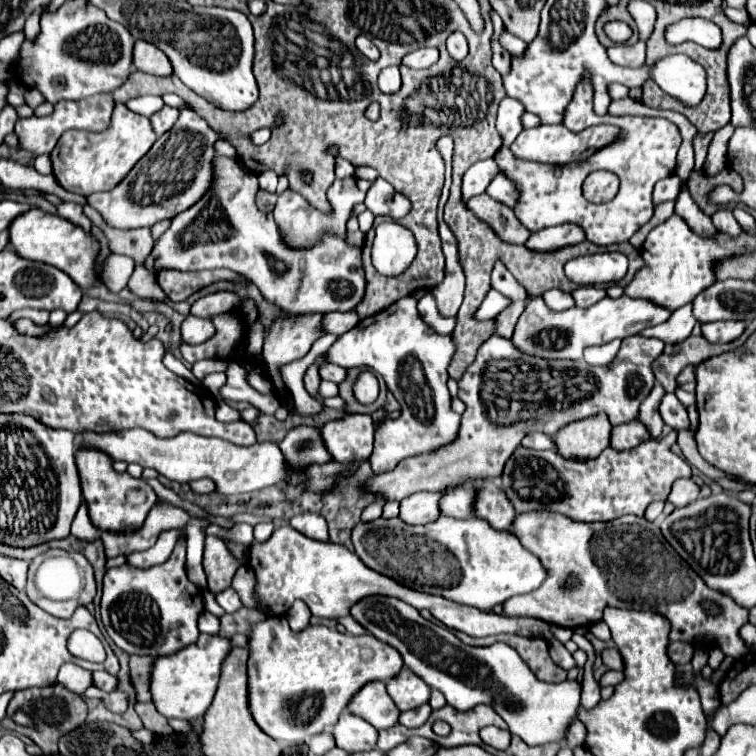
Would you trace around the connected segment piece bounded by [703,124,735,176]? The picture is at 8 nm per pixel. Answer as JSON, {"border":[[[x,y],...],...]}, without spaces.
{"border":[[[727,124],[725,128],[717,130],[715,136],[711,138],[711,144],[709,144],[709,150],[707,150],[707,158],[705,158],[705,164],[703,164],[705,176],[715,176],[727,166],[725,148],[727,148],[727,142],[729,142],[733,130],[735,128],[731,124]]]}

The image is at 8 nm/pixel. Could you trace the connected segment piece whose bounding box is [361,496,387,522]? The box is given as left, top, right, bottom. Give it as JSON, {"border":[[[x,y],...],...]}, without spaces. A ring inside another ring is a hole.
{"border":[[[375,496],[375,500],[373,500],[369,506],[365,506],[365,510],[363,510],[363,514],[361,514],[361,520],[363,520],[363,522],[371,522],[371,520],[381,518],[381,512],[383,512],[385,502],[387,502],[387,500],[383,500],[383,496]]]}

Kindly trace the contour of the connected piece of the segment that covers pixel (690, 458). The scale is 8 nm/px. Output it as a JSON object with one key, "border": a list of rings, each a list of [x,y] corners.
{"border":[[[677,430],[677,444],[679,444],[679,448],[681,448],[685,460],[687,460],[691,466],[695,466],[699,472],[703,472],[707,478],[715,480],[715,478],[723,478],[723,476],[725,476],[725,474],[719,472],[717,468],[713,470],[713,466],[707,464],[707,462],[701,458],[701,454],[697,452],[697,444],[695,444],[693,432],[689,432],[689,430]]]}

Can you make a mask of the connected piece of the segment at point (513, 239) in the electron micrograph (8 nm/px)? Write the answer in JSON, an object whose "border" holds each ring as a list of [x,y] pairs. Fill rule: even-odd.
{"border":[[[487,192],[473,196],[467,206],[481,218],[485,220],[494,232],[497,232],[505,242],[511,244],[525,244],[527,238],[531,236],[531,230],[525,230],[521,222],[517,222],[517,216],[513,210],[493,198],[489,198]]]}

